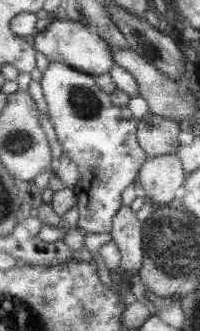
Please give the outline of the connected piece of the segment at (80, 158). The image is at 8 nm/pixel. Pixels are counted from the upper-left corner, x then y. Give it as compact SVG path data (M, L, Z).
M51 63L41 80L45 98L47 99L49 114L58 131L58 140L64 152L76 162L82 173L82 179L76 192L80 197L81 227L91 233L112 233L114 221L123 209L123 191L134 183L137 173L149 158L138 140L138 120L127 107L119 107L114 102L110 92L103 91L97 77L78 71L63 63Z

